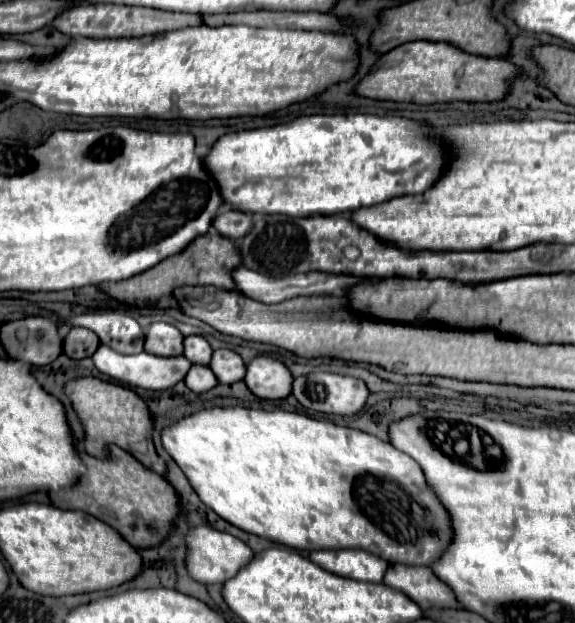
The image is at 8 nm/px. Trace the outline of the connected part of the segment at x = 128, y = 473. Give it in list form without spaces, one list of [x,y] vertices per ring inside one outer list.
[[[117,446],[107,448],[107,458],[93,458],[85,452],[79,452],[79,458],[85,464],[85,472],[75,486],[49,490],[51,504],[59,508],[81,510],[103,520],[105,524],[115,528],[123,536],[123,540],[137,548],[151,548],[161,544],[161,540],[165,540],[171,530],[171,520],[179,512],[179,498],[175,490],[163,476],[149,472],[125,450]]]

